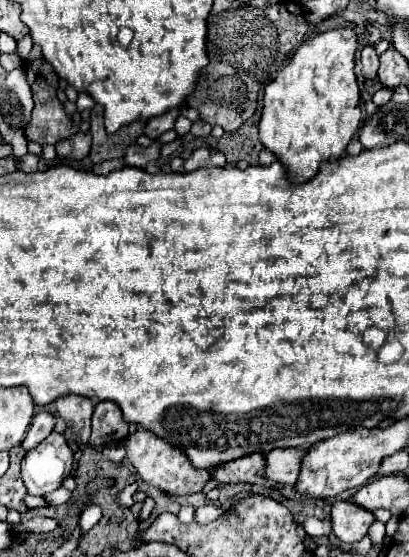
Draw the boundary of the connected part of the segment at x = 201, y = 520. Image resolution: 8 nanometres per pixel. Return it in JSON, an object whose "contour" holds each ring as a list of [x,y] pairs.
{"contour":[[[204,504],[204,506],[196,508],[196,522],[198,522],[198,524],[208,524],[208,522],[216,520],[220,514],[222,514],[222,510],[220,510],[218,506],[214,506],[214,504]]]}

